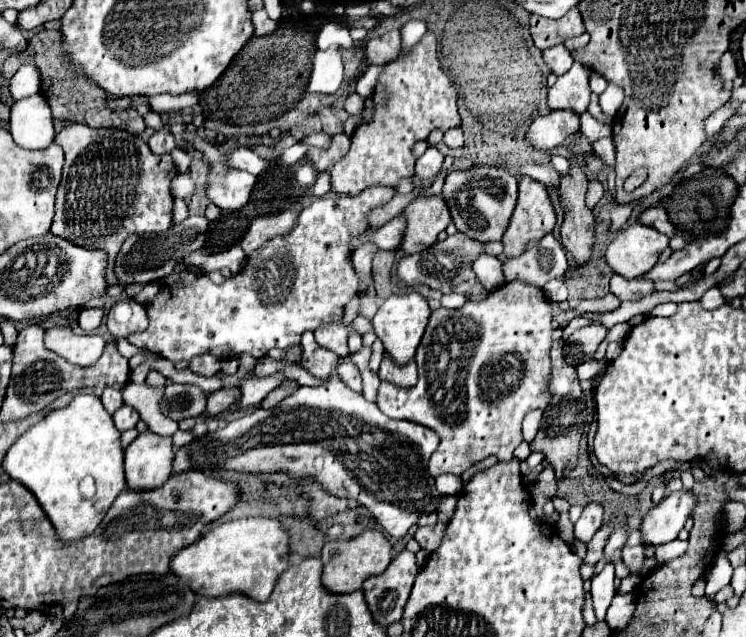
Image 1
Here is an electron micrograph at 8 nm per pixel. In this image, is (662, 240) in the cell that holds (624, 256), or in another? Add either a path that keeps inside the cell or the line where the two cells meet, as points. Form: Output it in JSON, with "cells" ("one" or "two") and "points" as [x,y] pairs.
{"cells":"one","points":[[642,251]]}

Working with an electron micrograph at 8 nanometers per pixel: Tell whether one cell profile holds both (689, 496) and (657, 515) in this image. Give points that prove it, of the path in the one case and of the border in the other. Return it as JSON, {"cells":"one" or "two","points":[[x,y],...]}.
{"cells":"one","points":[[677,515]]}

